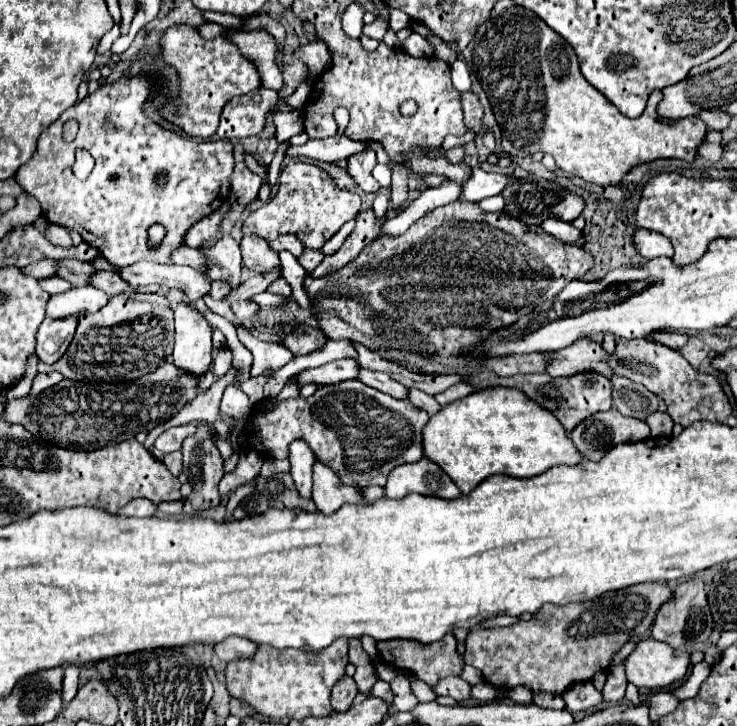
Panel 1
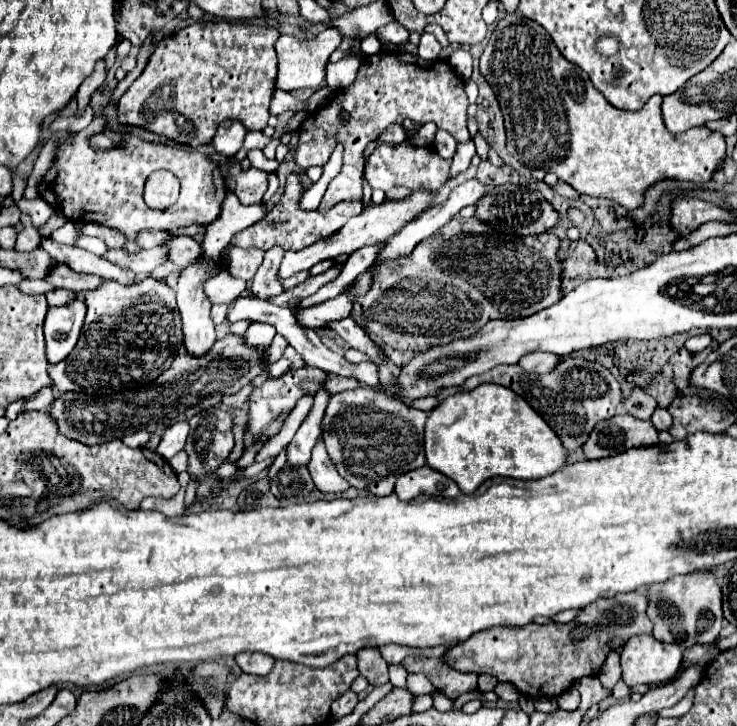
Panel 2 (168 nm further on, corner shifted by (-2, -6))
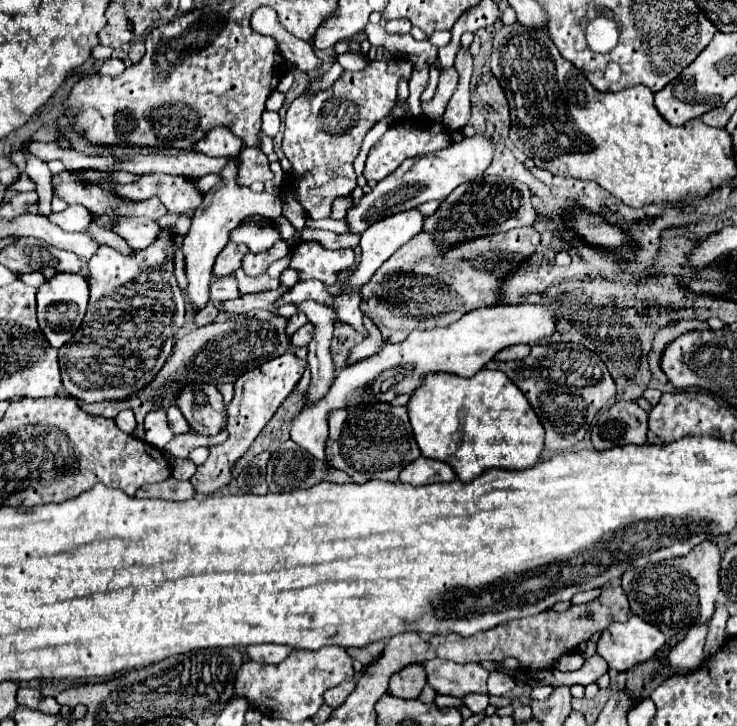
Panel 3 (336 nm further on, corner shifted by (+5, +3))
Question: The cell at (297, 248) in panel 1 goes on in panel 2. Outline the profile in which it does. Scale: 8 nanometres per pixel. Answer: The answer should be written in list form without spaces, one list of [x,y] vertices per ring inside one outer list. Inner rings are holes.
[[[280,246],[266,252],[262,266],[258,268],[256,276],[252,278],[252,294],[254,296],[272,298],[272,296],[278,296],[284,292],[284,288],[276,280],[276,272],[278,272],[278,264],[280,264],[282,256],[284,256],[284,250]]]

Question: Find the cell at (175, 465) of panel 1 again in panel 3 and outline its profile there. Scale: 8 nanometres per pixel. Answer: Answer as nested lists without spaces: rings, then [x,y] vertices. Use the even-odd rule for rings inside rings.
[[[187,431],[187,433],[181,433],[181,435],[175,435],[165,451],[169,451],[173,457],[179,457],[179,459],[185,459],[195,447],[211,447],[211,445],[219,445],[227,439],[227,433],[221,431],[213,437],[201,437],[201,433],[193,433],[193,431]]]

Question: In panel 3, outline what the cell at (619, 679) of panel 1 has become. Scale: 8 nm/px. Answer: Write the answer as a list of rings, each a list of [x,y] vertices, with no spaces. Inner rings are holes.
[[[569,653],[565,657],[559,657],[559,661],[555,663],[555,667],[559,671],[575,671],[575,669],[579,669],[583,665],[583,661],[585,659],[579,653]]]

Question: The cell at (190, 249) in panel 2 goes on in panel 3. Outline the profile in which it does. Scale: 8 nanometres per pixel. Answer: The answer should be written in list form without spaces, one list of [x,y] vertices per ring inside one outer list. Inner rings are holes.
[[[117,217],[109,229],[121,235],[129,243],[129,247],[135,249],[145,249],[147,245],[151,245],[151,241],[155,241],[159,233],[159,225],[145,217]]]

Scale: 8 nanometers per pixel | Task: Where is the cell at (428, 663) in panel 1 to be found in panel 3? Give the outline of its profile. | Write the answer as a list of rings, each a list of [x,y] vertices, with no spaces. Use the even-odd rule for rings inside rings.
[[[433,659],[423,663],[429,685],[439,695],[465,697],[469,693],[487,693],[489,671],[479,663],[459,665],[445,659]]]

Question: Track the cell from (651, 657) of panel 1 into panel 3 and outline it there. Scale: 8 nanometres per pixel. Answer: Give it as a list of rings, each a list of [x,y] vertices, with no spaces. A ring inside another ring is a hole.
[[[631,615],[625,623],[613,623],[601,633],[597,653],[611,669],[627,671],[653,657],[663,645],[665,635],[657,627],[637,615]]]

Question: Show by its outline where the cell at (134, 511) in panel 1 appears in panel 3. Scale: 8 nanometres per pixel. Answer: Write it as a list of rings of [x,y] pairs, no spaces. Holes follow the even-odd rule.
[[[173,477],[165,479],[163,483],[155,483],[155,485],[145,485],[137,491],[137,499],[171,499],[171,501],[185,501],[191,499],[195,495],[195,489],[189,481],[177,481]]]

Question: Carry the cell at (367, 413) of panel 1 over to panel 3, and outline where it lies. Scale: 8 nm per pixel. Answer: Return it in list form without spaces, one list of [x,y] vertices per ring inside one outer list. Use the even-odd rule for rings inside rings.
[[[375,403],[359,405],[359,409],[341,409],[331,415],[329,427],[331,433],[325,449],[327,463],[345,471],[355,483],[367,483],[373,479],[397,481],[401,469],[421,455],[405,407]]]

